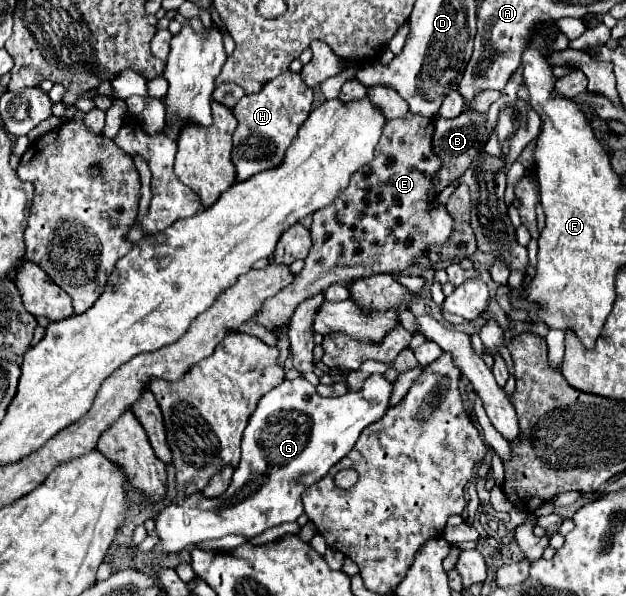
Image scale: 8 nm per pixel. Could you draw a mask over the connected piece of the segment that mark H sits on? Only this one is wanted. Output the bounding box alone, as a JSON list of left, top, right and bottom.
[233,71,313,181]

